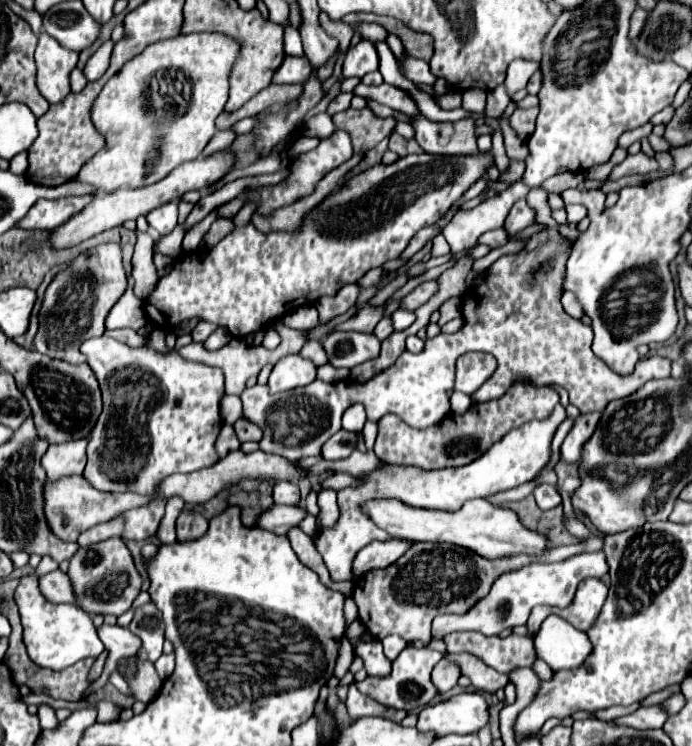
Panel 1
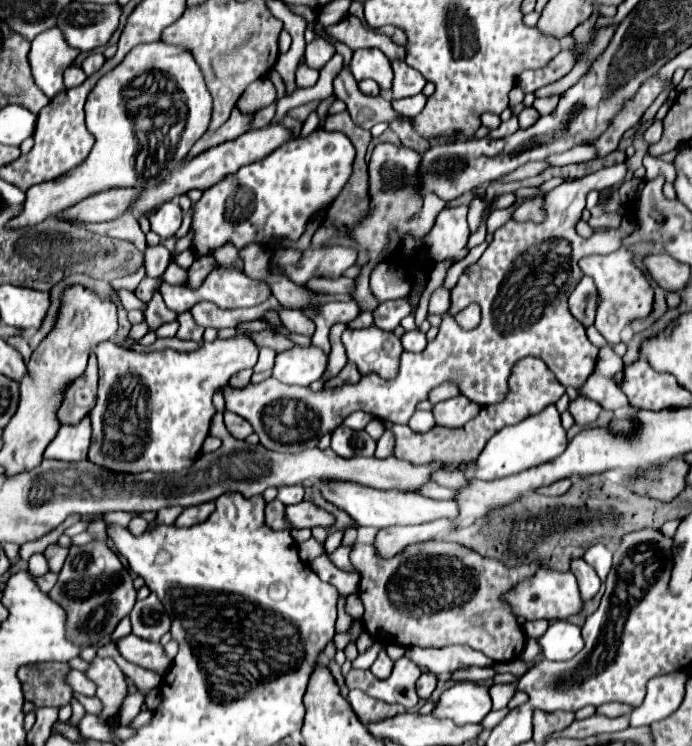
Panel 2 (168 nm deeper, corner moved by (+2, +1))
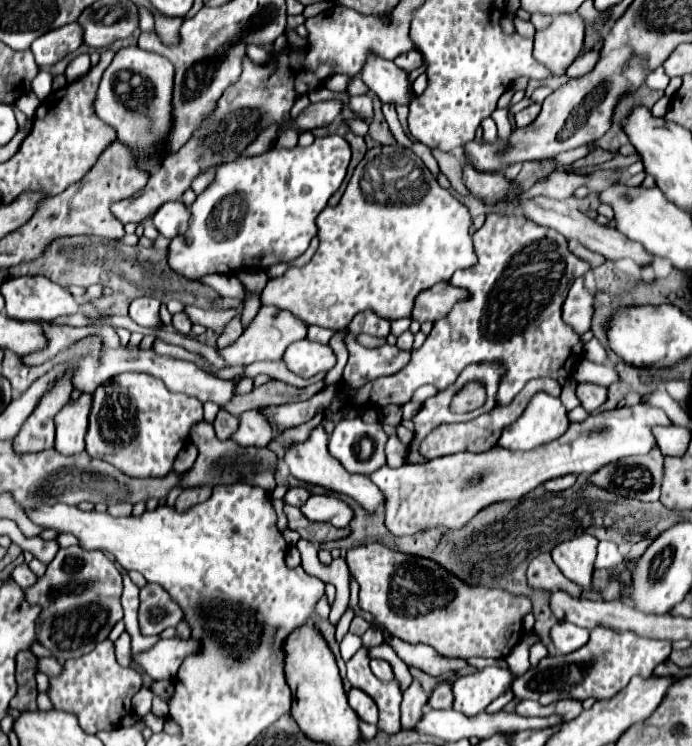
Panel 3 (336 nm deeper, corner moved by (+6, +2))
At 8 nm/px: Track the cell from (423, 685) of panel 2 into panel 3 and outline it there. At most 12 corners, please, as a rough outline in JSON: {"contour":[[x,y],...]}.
{"contour":[[415,679],[403,693],[401,725],[413,729],[427,695]]}

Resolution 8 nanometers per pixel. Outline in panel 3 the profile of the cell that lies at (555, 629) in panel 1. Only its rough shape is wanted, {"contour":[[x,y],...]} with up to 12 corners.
{"contour":[[559,621],[551,629],[557,653],[567,655],[589,641],[589,629]]}

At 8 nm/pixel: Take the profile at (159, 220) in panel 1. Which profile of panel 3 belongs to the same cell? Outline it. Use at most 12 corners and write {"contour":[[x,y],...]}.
{"contour":[[167,201],[153,215],[163,237],[187,229],[189,211],[181,201]]}

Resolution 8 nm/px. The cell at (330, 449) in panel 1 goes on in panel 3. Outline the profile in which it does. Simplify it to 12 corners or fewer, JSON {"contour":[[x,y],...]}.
{"contour":[[357,417],[335,425],[329,453],[347,471],[385,465],[387,433]]}

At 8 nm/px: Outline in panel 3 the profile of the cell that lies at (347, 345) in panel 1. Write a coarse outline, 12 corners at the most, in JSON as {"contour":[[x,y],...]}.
{"contour":[[345,337],[343,377],[353,387],[401,371],[411,357],[389,343],[365,347]]}

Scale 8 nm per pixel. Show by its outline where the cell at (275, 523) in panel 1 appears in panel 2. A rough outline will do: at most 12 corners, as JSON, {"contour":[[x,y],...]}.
{"contour":[[307,500],[287,506],[291,528],[329,528],[335,518]]}

